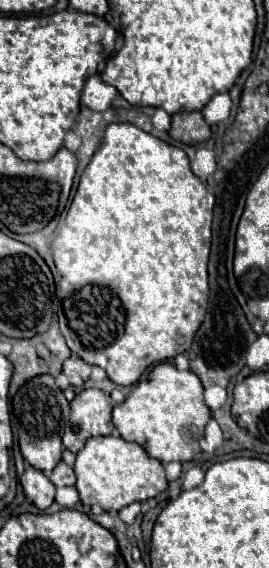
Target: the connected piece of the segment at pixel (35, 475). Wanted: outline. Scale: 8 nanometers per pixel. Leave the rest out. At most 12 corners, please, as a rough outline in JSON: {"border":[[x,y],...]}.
{"border":[[25,466],[21,486],[39,510],[55,500],[55,486],[41,470]]}

